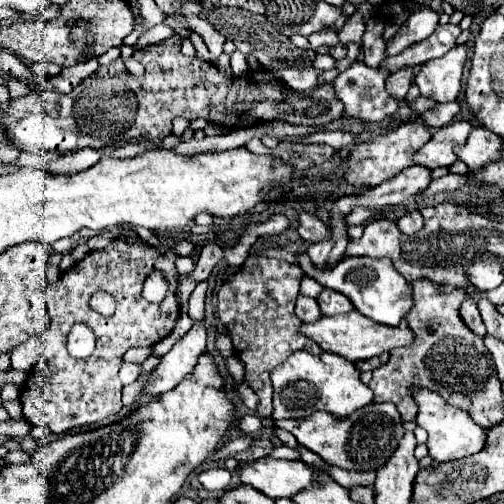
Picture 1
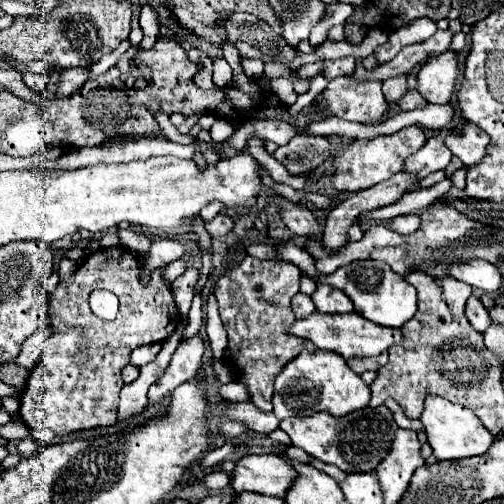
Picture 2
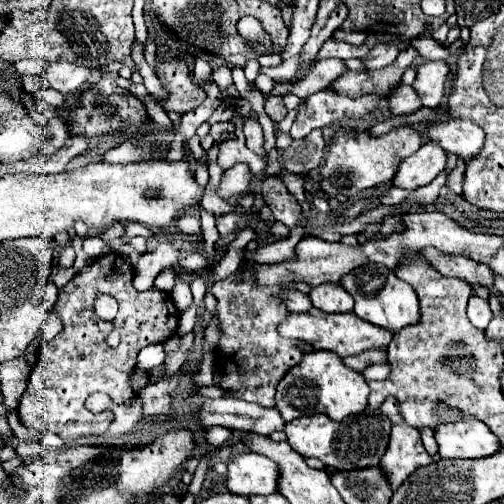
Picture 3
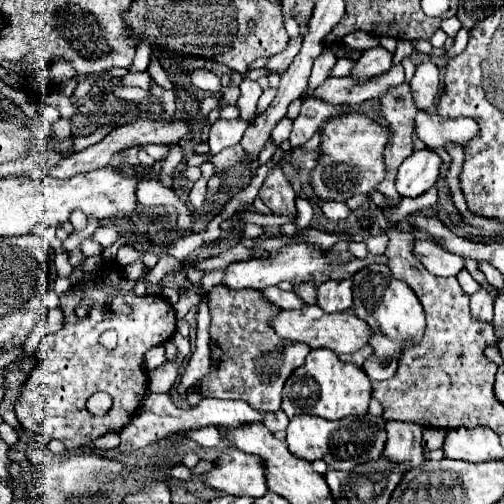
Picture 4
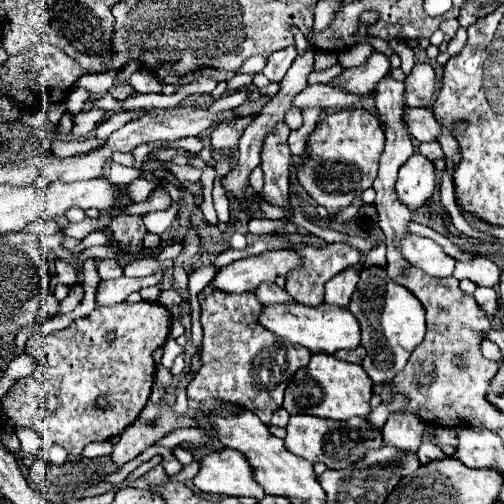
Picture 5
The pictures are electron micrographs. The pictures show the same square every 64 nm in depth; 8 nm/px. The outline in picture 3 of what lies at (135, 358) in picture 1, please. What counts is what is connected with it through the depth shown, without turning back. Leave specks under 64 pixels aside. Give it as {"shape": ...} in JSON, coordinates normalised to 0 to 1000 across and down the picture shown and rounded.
{"shape":[[[298,683],[290,690],[282,690],[274,698],[274,710],[270,710],[270,730],[278,730],[282,738],[298,734],[298,730],[310,730],[325,718],[325,690],[321,683]]]}

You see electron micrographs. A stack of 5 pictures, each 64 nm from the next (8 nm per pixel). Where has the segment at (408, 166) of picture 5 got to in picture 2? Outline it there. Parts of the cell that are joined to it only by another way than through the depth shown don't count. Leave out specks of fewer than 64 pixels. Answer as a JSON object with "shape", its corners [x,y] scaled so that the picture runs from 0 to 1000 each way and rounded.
{"shape":[[[881,254],[869,266],[853,270],[849,282],[825,306],[810,310],[802,337],[821,341],[829,353],[845,353],[853,341],[881,337],[897,317],[897,302],[885,290],[885,274],[893,266],[893,254]]]}

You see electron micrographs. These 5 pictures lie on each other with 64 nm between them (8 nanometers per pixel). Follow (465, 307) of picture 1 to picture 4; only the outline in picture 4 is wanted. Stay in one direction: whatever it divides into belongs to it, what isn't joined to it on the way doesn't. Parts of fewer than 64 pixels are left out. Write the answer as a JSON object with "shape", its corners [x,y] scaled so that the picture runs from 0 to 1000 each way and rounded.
{"shape":[[[960,571],[952,579],[944,579],[944,583],[933,587],[933,619],[937,619],[937,627],[944,635],[972,639],[976,627],[980,627],[976,623],[976,611],[980,611],[980,599],[976,599],[972,583]]]}

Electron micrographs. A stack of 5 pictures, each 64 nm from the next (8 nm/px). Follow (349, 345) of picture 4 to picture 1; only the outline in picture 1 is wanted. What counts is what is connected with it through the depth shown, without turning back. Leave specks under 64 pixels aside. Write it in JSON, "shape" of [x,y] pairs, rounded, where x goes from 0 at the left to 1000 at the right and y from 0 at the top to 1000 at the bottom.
{"shape":[[[710,615],[694,619],[690,627],[659,627],[659,631],[643,627],[627,643],[603,643],[599,659],[607,659],[607,667],[615,667],[623,679],[631,679],[647,698],[683,706],[694,718],[726,714],[738,706],[754,706],[758,698],[774,698],[778,690],[810,687],[810,683],[817,683],[817,671],[821,671],[806,635],[798,635],[790,647],[766,647],[766,643],[750,643],[750,639],[726,631]]]}

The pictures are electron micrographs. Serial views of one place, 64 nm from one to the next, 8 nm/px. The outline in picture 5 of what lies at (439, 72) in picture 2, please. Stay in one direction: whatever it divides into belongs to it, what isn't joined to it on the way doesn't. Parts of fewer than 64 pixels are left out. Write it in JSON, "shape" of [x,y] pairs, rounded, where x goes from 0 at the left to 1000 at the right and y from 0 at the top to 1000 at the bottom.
{"shape":[[[849,123],[825,127],[817,147],[802,159],[802,167],[806,167],[810,210],[833,214],[857,206],[865,183],[865,143]]]}

